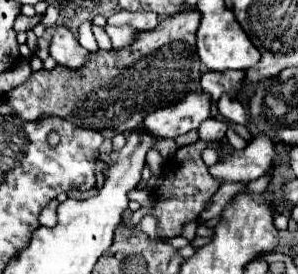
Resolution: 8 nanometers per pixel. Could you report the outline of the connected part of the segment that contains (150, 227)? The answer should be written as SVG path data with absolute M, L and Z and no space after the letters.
M146 215L140 223L138 223L138 227L144 231L151 239L159 239L157 234L157 219L154 216Z

